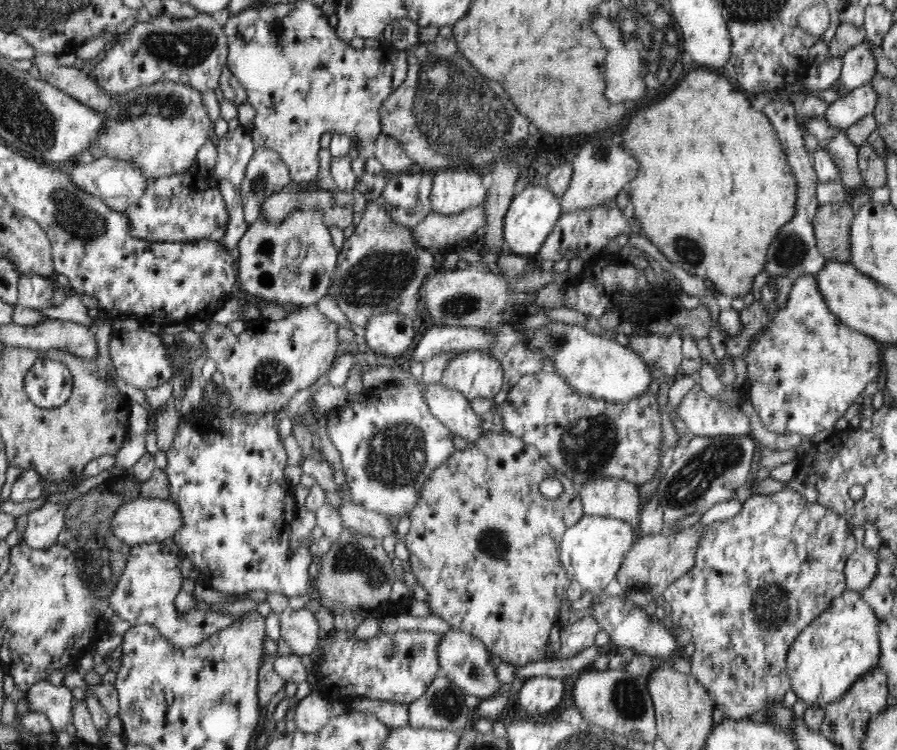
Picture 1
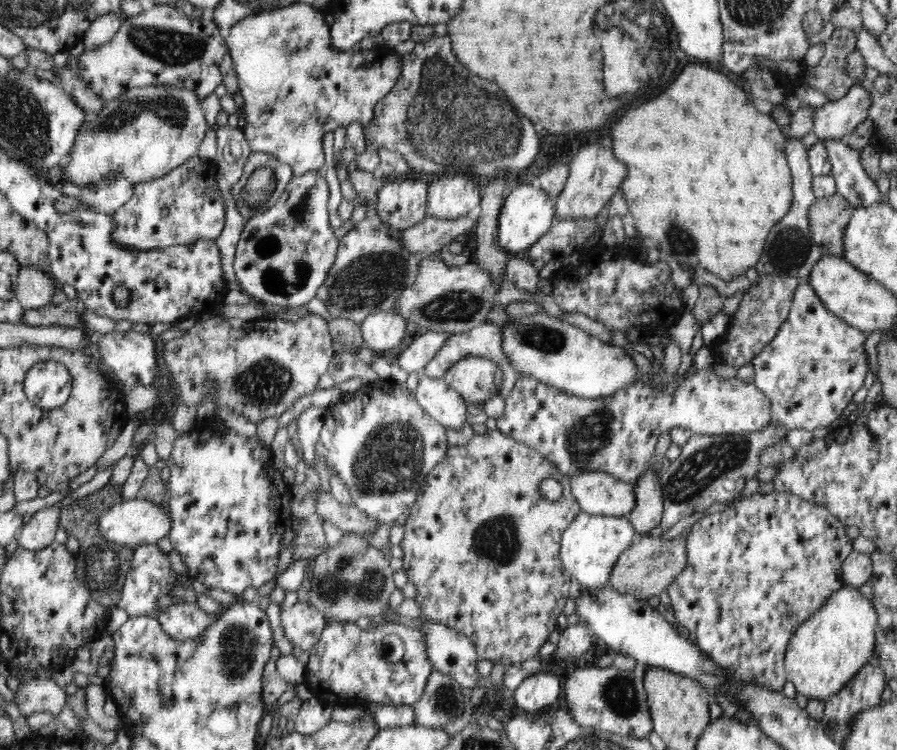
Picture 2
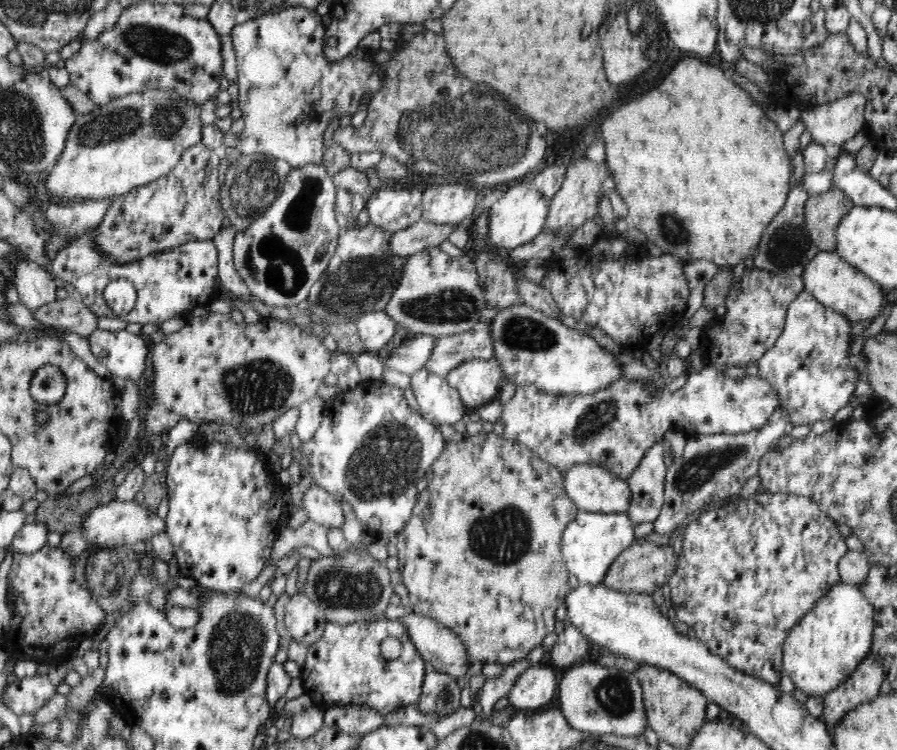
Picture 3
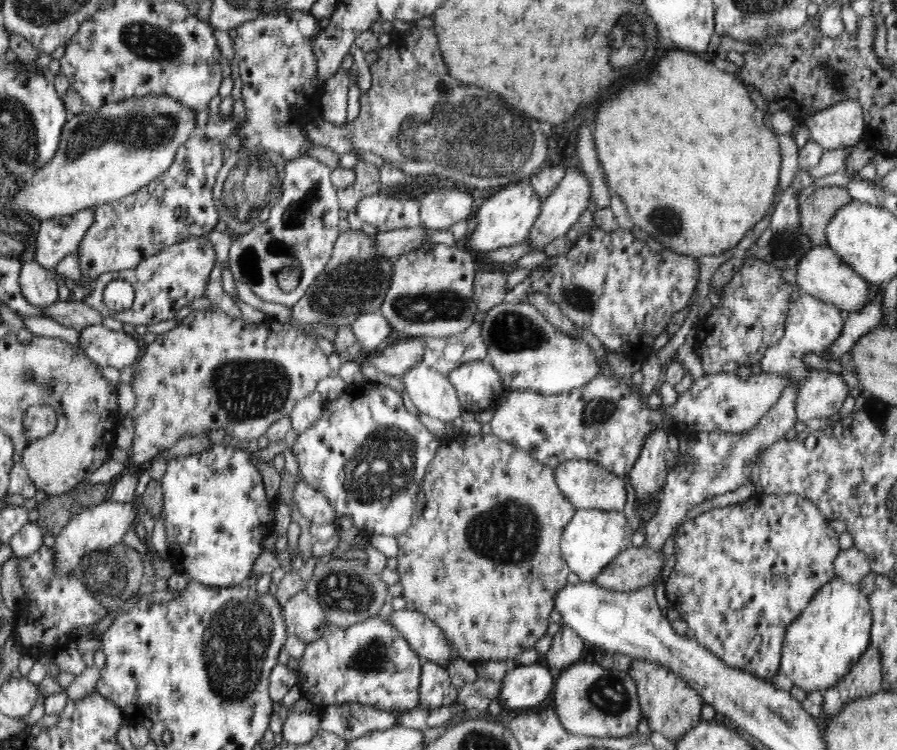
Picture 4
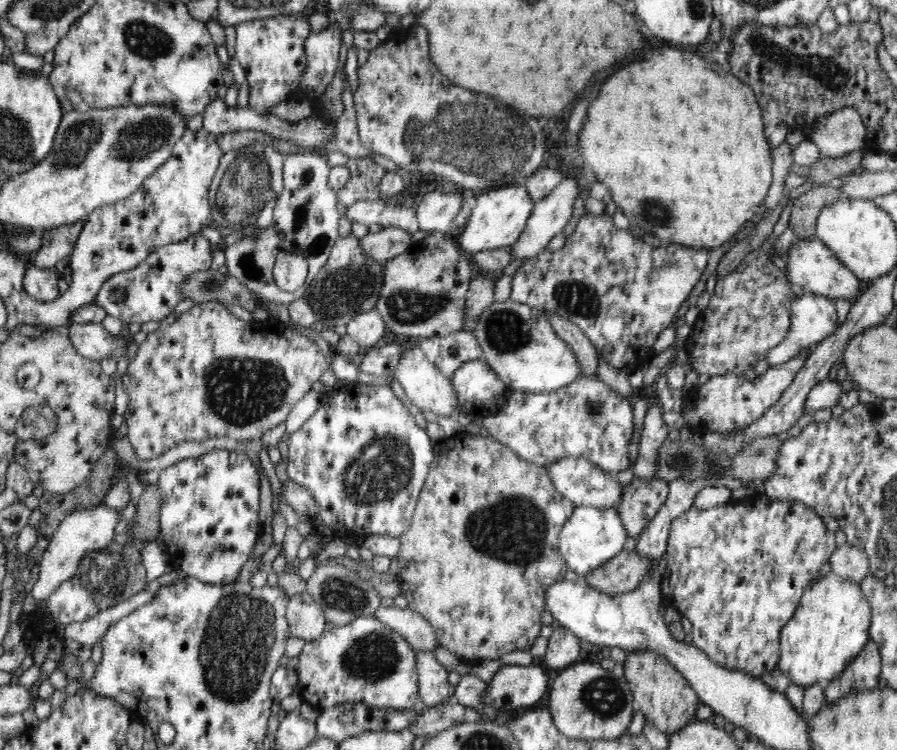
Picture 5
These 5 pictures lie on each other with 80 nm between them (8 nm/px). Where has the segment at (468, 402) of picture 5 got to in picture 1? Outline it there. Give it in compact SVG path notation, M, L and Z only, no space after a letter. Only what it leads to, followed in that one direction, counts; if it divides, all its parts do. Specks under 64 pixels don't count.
M464 351L452 357L444 369L441 384L460 392L470 403L476 399L494 398L503 386L503 368L500 361L482 351Z

